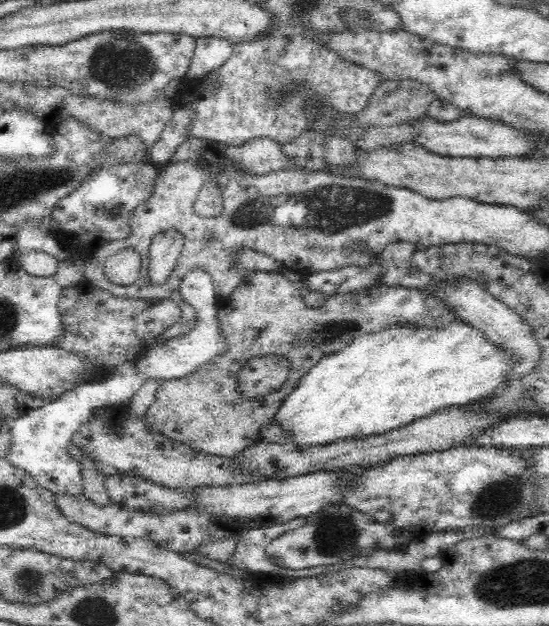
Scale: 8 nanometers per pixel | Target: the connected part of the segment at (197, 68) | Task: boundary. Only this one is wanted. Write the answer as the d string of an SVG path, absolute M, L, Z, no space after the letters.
M199 38L195 44L190 67L183 77L185 81L197 81L217 71L233 52L233 44L222 38Z

